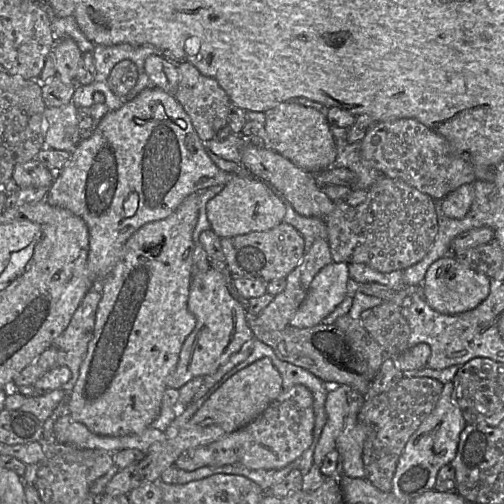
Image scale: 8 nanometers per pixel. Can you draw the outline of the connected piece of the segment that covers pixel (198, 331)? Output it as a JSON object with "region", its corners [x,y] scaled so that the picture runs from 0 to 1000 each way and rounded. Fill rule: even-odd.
{"region":[[[421,530],[381,548],[373,613],[389,631],[389,647],[367,673],[353,722],[331,750],[331,768],[345,772],[357,772],[387,748],[425,742],[458,704],[504,671],[490,639],[490,601],[486,607],[458,585],[444,548]]]}

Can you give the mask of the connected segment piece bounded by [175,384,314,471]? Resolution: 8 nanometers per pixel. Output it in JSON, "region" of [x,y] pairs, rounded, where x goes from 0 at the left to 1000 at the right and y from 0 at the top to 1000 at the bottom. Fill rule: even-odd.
{"region":[[[589,762],[558,782],[504,835],[446,867],[365,897],[349,913],[357,933],[401,927],[480,923],[500,933],[554,933],[593,909],[619,879],[623,853],[621,786],[603,764]]]}

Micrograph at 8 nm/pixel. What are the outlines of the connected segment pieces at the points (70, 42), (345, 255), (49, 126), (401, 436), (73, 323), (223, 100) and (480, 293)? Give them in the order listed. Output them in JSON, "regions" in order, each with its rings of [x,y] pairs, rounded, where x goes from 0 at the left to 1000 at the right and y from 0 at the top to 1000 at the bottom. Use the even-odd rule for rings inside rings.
{"regions":[[[[133,73],[113,81],[103,99],[111,151],[127,163],[151,167],[157,139],[163,137],[165,107],[143,75]]],[[[754,349],[730,373],[716,405],[692,411],[683,399],[665,401],[665,413],[641,435],[659,520],[724,524],[758,542],[800,538],[851,500],[869,462],[863,397],[768,349]]],[[[145,202],[87,220],[89,292],[143,304],[161,280],[155,218]]],[[[798,748],[776,772],[744,788],[728,790],[710,817],[710,831],[728,843],[728,869],[720,883],[720,919],[724,950],[762,978],[778,974],[778,950],[804,883],[835,837],[857,817],[865,806],[879,762],[853,748]]],[[[196,571],[181,573],[153,609],[133,651],[103,681],[103,687],[129,700],[127,724],[141,736],[139,754],[121,768],[131,782],[143,774],[155,752],[161,720],[185,669],[200,589]]],[[[357,123],[353,141],[357,163],[347,192],[379,234],[397,278],[409,284],[425,276],[433,262],[450,248],[458,202],[427,157],[403,151],[379,125]]],[[[889,504],[851,528],[835,569],[857,613],[875,623],[901,625],[937,615],[962,595],[972,581],[972,556],[962,544]]]]}

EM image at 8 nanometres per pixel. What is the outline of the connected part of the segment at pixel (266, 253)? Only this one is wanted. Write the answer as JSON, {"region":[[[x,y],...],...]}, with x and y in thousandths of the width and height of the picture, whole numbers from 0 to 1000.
{"region":[[[556,442],[530,458],[437,472],[437,484],[462,550],[518,554],[532,562],[567,552],[593,526],[605,504],[601,470],[581,448],[567,442]]]}

